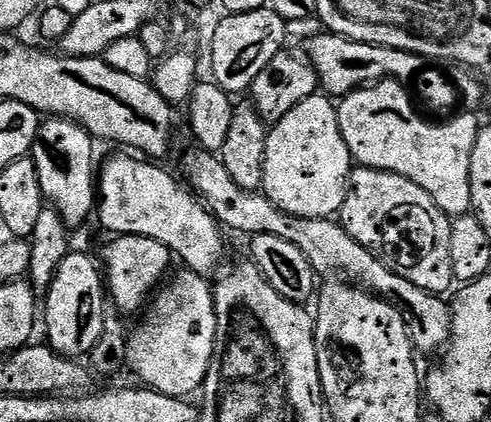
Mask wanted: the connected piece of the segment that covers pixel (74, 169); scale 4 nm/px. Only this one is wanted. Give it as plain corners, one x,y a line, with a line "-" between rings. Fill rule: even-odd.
57,116
44,119
40,123
29,153
30,160
37,168
37,182
41,184
44,201
59,212
71,230
81,227
86,222
87,215
90,212
92,215
93,212
95,147
96,141
84,128
80,128
66,116

